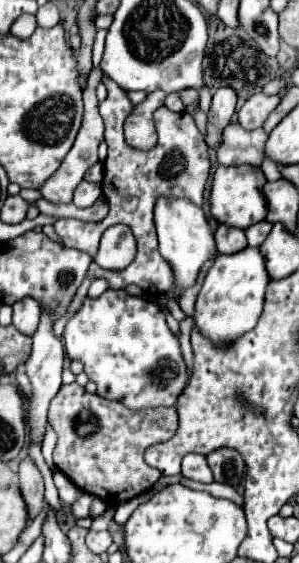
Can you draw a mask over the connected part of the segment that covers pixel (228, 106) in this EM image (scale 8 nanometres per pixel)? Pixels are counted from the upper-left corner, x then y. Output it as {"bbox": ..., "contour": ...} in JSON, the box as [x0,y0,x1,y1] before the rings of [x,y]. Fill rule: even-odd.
{"bbox":[206,86,236,148],"contour":[[[222,86],[212,96],[212,106],[208,114],[208,134],[206,144],[212,148],[218,148],[220,144],[220,130],[230,124],[230,118],[236,110],[236,90]]]}

